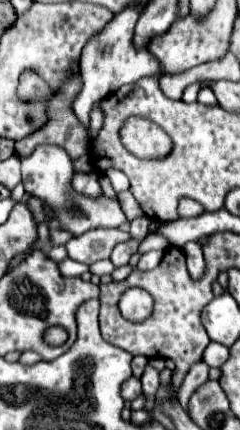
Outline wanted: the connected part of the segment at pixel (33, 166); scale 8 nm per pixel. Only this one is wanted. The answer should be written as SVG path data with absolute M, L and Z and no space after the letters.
M50 144L38 146L30 156L26 156L22 160L24 190L30 192L32 196L42 198L46 204L54 206L56 218L60 220L64 230L78 236L78 234L94 230L94 228L118 228L122 222L126 222L126 216L124 216L118 200L108 200L106 196L102 196L98 200L90 200L90 198L82 198L80 194L76 194L70 186L72 174L74 174L72 160L66 154L66 150L60 146L50 146Z

